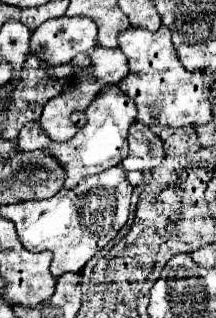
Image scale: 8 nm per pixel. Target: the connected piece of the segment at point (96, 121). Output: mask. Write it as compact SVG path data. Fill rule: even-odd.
M106 85L96 97L94 101L88 105L86 109L86 115L88 115L88 121L86 125L70 139L70 141L64 141L64 143L58 143L58 141L52 141L40 121L30 121L28 125L24 125L20 129L20 135L18 135L18 147L20 151L44 151L48 155L52 155L66 171L66 181L64 181L64 187L76 187L80 179L88 177L88 175L96 175L96 173L102 173L104 169L120 163L126 155L128 155L128 129L130 125L136 121L136 107L132 103L130 97L126 97L118 85Z

